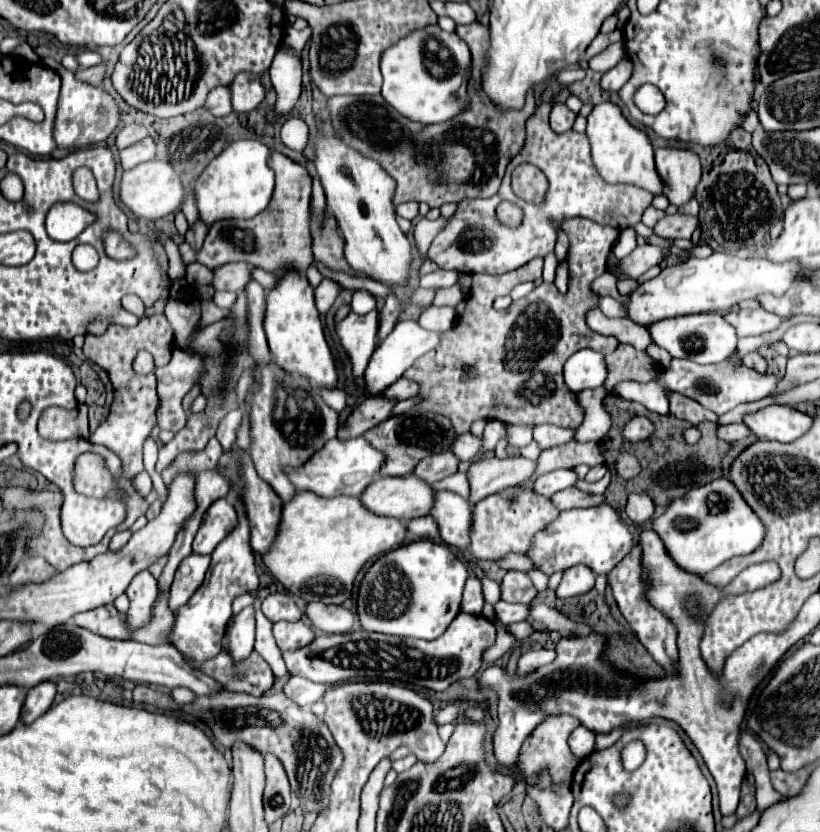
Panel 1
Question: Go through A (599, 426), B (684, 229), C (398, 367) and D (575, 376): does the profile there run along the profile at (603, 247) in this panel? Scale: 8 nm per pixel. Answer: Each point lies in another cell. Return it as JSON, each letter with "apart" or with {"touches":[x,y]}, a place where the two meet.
{"A":{"touches":[583,409]},"B":"apart","C":{"touches":[424,353]},"D":{"touches":[567,361]}}

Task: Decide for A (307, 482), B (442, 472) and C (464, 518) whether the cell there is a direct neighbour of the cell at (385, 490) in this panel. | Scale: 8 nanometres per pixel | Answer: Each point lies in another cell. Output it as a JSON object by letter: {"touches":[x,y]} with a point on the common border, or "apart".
{"A":{"touches":[369,486]},"B":{"touches":[422,478]},"C":{"touches":[434,503]}}

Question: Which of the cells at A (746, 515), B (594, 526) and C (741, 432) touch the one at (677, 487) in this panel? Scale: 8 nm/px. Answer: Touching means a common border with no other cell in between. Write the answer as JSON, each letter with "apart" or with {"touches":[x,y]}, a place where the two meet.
{"A":{"touches":[687,491]},"B":{"touches":[615,508]},"C":{"touches":[720,437]}}

